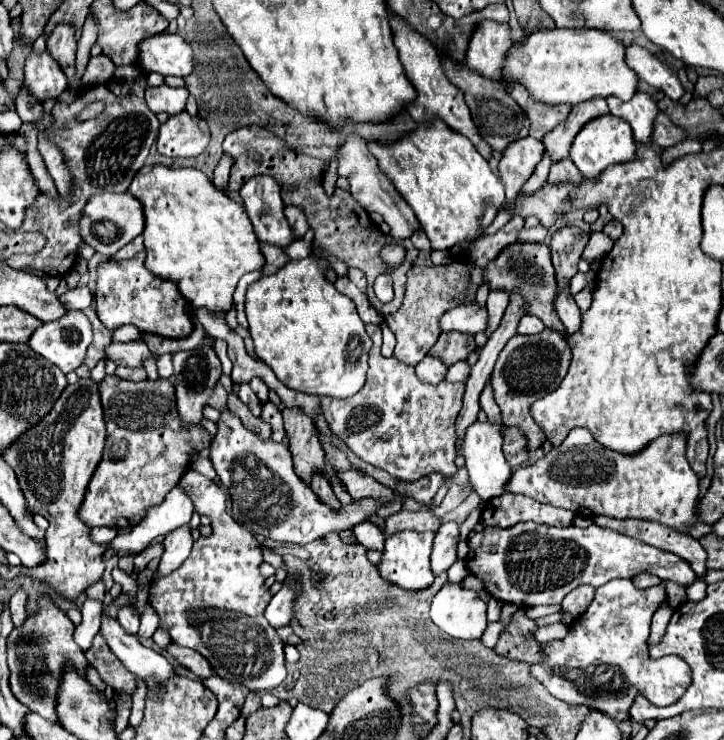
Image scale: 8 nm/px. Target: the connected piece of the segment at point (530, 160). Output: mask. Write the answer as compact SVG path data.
M531 136L511 142L503 150L501 160L499 160L499 178L505 184L505 194L507 194L509 204L515 200L521 186L533 174L537 162L541 160L543 150L545 150L543 142L539 142Z

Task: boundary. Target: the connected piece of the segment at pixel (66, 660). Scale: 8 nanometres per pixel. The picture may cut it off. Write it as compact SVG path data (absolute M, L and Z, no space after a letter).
M39 594L35 600L37 608L31 616L27 616L23 626L15 626L7 638L7 662L9 662L9 686L15 698L25 704L31 712L37 712L45 720L59 722L57 718L57 692L61 688L61 680L65 676L65 666L71 664L79 676L87 676L89 662L75 646L71 634L75 630L73 622L67 614L51 600L47 594Z

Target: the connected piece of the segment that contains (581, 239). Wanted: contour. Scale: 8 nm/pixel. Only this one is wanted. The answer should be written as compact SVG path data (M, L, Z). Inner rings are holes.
M565 226L551 236L551 258L557 274L557 288L565 288L577 274L577 264L589 236L577 226Z

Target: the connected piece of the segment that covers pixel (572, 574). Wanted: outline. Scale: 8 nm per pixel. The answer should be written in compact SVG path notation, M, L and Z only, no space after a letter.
M519 522L511 528L485 528L469 538L469 556L465 562L469 572L485 582L485 588L493 598L513 602L521 608L561 604L565 594L581 582L597 588L613 578L633 578L641 572L651 572L661 580L675 580L683 586L695 582L695 572L689 562L677 554L653 548L597 524L587 528L557 528Z

